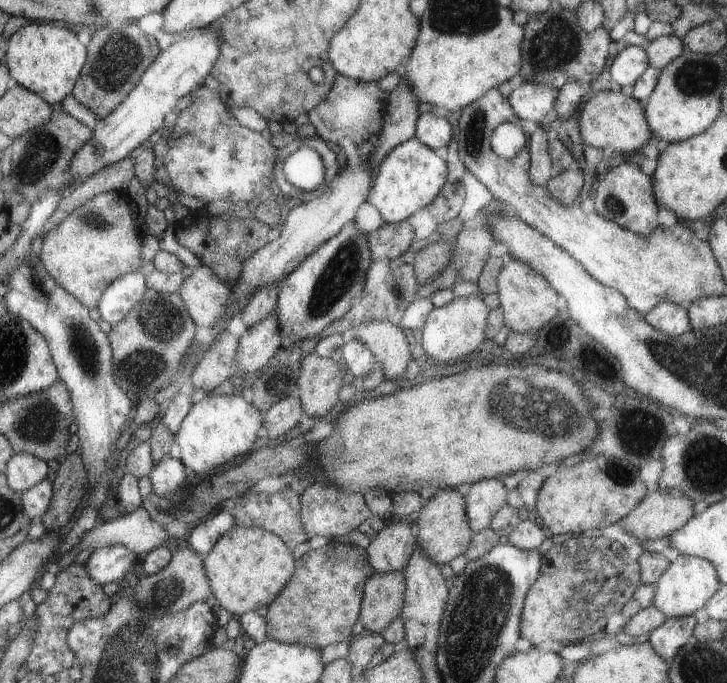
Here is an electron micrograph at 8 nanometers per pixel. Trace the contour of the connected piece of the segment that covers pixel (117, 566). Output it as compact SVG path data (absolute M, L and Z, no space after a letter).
M124 545L97 548L87 558L86 570L89 576L102 586L115 580L123 580L138 557Z

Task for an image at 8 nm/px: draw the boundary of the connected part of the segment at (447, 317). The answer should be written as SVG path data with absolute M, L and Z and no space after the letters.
M484 296L454 297L448 304L438 307L428 315L419 332L414 336L422 344L426 356L438 366L454 364L464 356L472 355L486 339L485 330L491 308L485 304Z

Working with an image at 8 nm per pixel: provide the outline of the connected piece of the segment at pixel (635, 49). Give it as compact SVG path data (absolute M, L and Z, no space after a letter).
M629 44L612 61L609 70L611 80L621 87L634 86L648 67L647 52L640 47L640 44Z

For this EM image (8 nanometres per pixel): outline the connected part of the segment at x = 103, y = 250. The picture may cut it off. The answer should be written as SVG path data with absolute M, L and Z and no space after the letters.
M104 191L75 208L49 230L42 241L45 271L78 302L92 309L117 278L140 270L142 236L132 219L127 191Z

